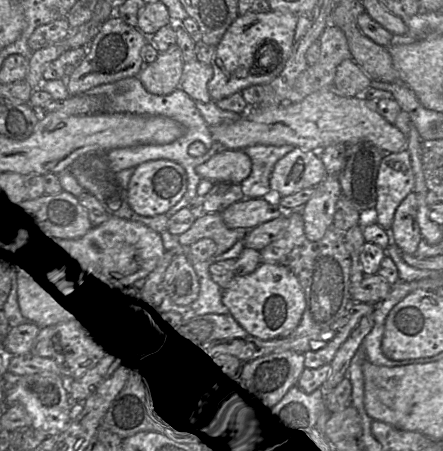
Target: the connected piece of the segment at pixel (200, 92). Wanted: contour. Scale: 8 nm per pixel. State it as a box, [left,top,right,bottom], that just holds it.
[180,60,213,103]

